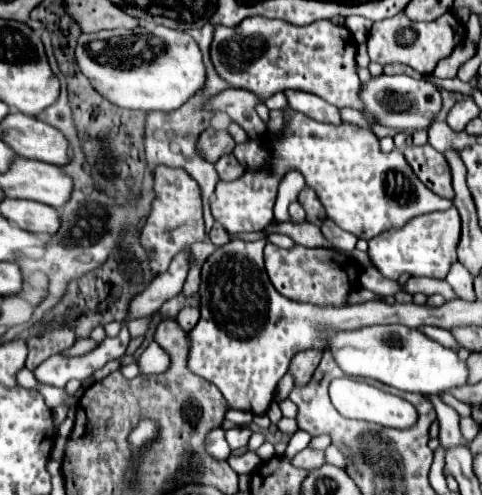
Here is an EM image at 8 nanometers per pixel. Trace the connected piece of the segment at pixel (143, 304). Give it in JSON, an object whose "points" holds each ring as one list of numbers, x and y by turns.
{"points":[[187,253,175,255,169,269,163,275,159,275,153,281,153,285,149,285,145,289,145,293,139,295,139,299,135,299,135,303,131,303,131,317,129,319,143,317,143,315,147,317,155,311,159,311,159,307,169,297,175,297,183,289,187,271,189,271,189,255]]}

